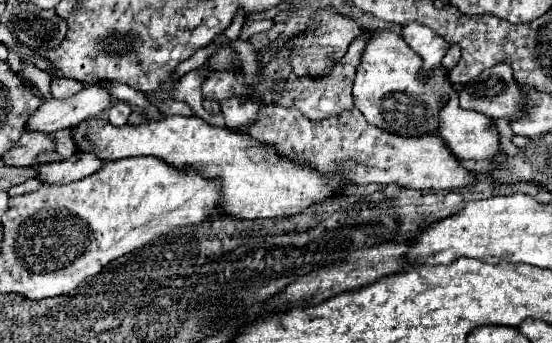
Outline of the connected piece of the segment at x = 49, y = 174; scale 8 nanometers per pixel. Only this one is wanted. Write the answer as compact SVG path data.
M78 152L70 160L38 164L36 170L38 178L42 178L48 184L66 184L96 174L104 164L106 162L102 162L102 158L98 158L92 152Z

